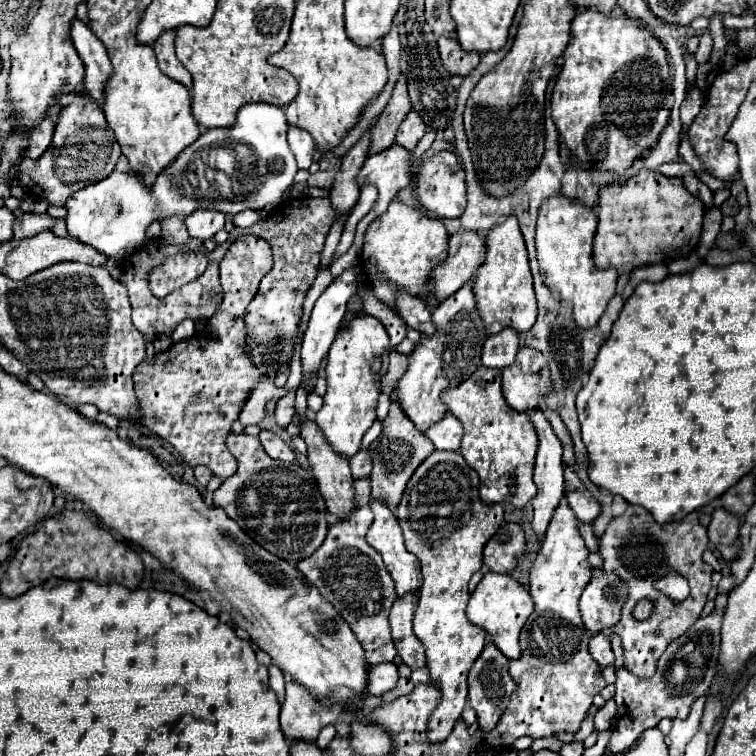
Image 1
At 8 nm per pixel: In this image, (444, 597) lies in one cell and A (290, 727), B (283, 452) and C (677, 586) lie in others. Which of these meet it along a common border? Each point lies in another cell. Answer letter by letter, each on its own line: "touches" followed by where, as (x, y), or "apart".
A: apart
B: apart
C: apart

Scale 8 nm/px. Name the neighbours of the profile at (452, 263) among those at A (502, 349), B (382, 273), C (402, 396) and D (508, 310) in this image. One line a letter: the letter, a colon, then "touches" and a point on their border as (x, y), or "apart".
A: apart
B: touches (436, 267)
C: touches (456, 291)
D: touches (484, 257)

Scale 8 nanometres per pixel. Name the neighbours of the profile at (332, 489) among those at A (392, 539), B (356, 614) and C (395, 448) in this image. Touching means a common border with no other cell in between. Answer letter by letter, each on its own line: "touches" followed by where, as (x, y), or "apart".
A: apart
B: touches (354, 498)
C: apart

